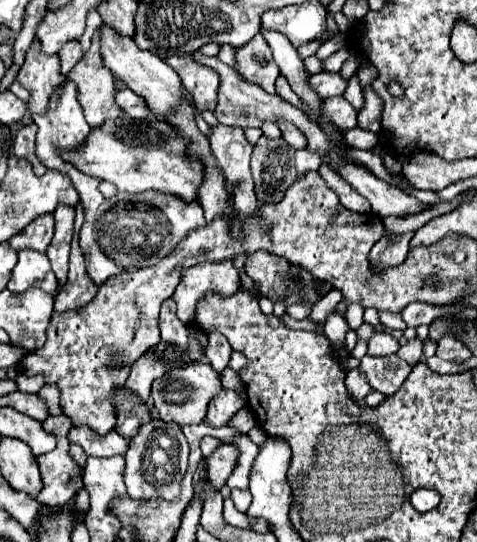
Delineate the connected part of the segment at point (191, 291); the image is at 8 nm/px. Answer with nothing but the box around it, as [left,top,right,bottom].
[173,260,239,318]

